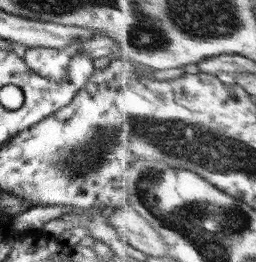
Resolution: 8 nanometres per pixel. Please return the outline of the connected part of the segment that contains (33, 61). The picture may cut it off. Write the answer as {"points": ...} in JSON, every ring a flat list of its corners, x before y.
{"points":[[42,47,28,48,22,58,37,75,63,81,66,79,72,56,65,49]]}

